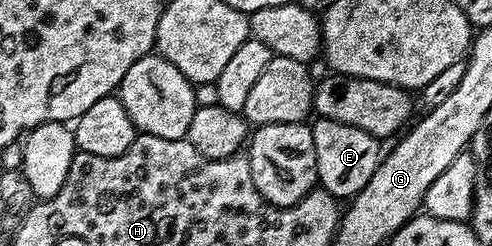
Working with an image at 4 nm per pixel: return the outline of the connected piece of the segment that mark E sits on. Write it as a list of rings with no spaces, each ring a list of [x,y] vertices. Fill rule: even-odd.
[[[315,119],[312,124],[312,142],[316,142],[316,170],[318,171],[319,185],[328,194],[336,198],[353,198],[358,195],[364,186],[368,186],[368,178],[376,174],[376,166],[381,162],[384,148],[381,148],[379,137],[368,134],[356,126],[348,126],[344,122],[335,120]]]

